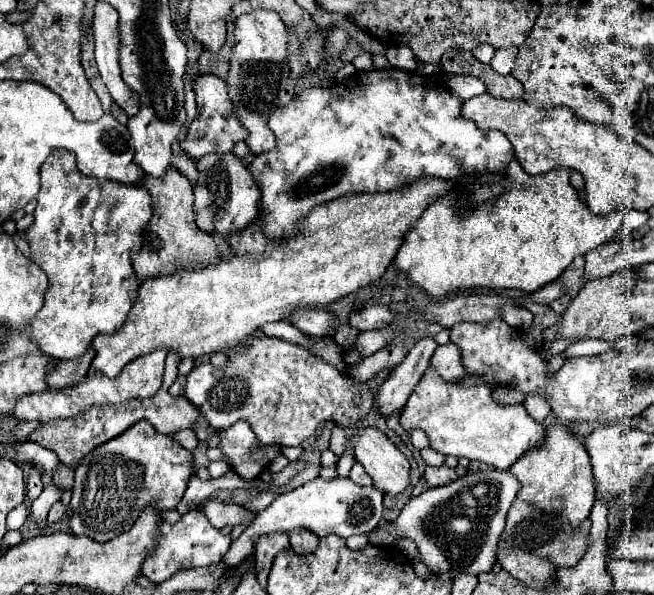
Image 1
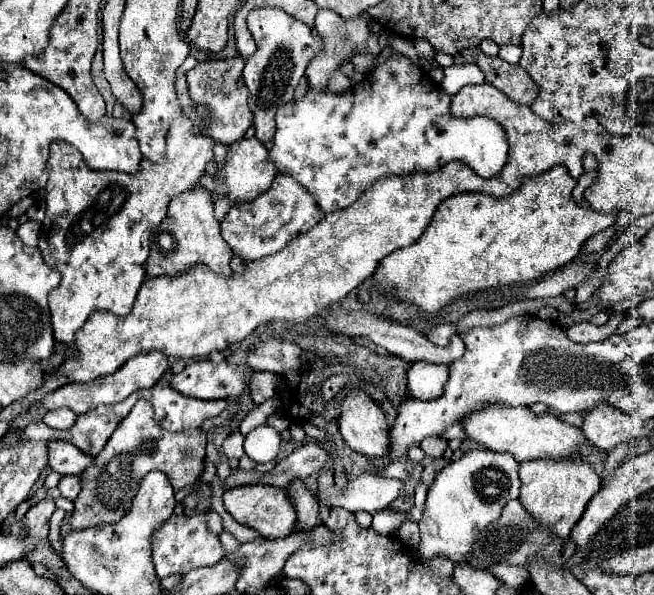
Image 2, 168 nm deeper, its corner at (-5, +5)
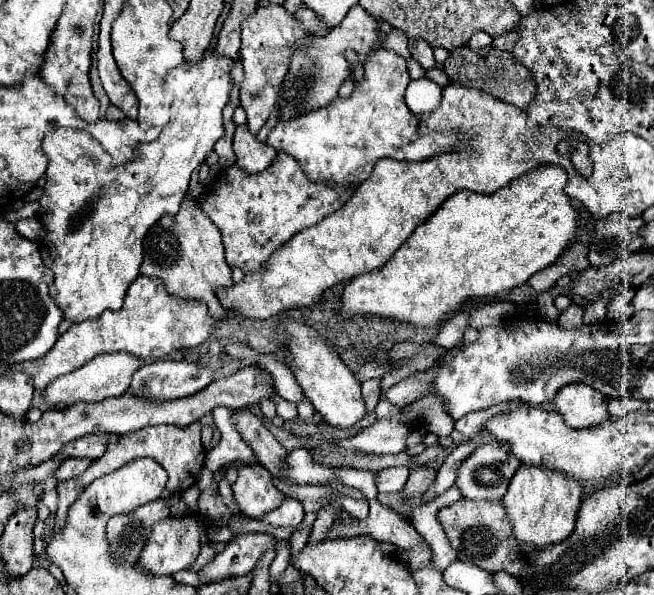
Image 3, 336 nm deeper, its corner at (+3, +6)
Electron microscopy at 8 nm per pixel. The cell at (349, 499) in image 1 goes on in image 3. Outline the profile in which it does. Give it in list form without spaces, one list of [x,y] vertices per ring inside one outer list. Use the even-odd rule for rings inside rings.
[[[400,466],[400,468],[388,468],[388,470],[380,470],[376,474],[376,488],[378,492],[390,494],[390,492],[398,492],[404,488],[408,478],[408,468]]]

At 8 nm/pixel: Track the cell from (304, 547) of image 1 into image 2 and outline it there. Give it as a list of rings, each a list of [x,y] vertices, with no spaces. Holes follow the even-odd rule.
[[[292,479],[290,481],[290,497],[298,515],[298,523],[302,525],[304,531],[310,531],[312,527],[316,527],[318,521],[318,501],[312,495],[312,491],[306,487],[306,483],[302,479]]]

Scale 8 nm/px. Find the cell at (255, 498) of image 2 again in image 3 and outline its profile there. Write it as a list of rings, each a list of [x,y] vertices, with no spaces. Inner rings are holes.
[[[260,464],[242,466],[238,480],[232,484],[232,492],[238,510],[252,520],[262,520],[284,502],[284,494],[274,488],[272,476]]]

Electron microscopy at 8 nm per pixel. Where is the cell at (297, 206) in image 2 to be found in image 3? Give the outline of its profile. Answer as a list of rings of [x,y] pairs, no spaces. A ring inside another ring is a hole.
[[[282,152],[276,156],[270,168],[256,176],[242,174],[242,170],[236,166],[224,170],[218,176],[214,188],[200,202],[200,208],[222,232],[228,266],[236,266],[244,272],[254,272],[268,262],[270,254],[276,248],[280,248],[300,230],[310,228],[324,216],[336,212],[350,196],[352,188],[346,188],[346,192],[342,192],[342,188],[332,190],[322,188],[322,184],[310,184],[306,176],[302,176],[298,162]]]

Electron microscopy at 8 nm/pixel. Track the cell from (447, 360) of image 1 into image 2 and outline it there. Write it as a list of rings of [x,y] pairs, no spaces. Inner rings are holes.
[[[356,311],[356,313],[332,313],[332,315],[326,317],[326,325],[330,329],[334,329],[338,333],[344,333],[344,335],[350,335],[350,337],[364,335],[370,341],[374,341],[376,345],[384,347],[388,353],[402,357],[404,361],[430,361],[430,363],[450,365],[452,361],[456,361],[456,359],[460,359],[464,355],[464,341],[462,341],[460,335],[454,335],[448,347],[436,347],[434,343],[430,343],[422,333],[418,333],[412,327],[404,327],[404,325],[400,325],[396,321],[388,321],[388,319],[378,317],[378,315],[368,315],[368,313],[362,313],[362,311]]]

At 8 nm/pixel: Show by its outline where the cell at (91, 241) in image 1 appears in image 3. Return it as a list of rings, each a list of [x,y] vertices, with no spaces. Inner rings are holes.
[[[208,52],[200,62],[182,62],[168,72],[164,88],[172,94],[170,122],[164,126],[156,140],[144,142],[146,132],[140,128],[138,117],[132,122],[132,138],[138,144],[138,154],[134,160],[110,168],[110,156],[102,150],[98,140],[94,140],[84,130],[56,128],[52,134],[46,134],[42,140],[42,150],[48,156],[46,184],[40,196],[38,220],[42,222],[46,234],[38,240],[42,260],[46,268],[54,272],[54,284],[50,286],[50,296],[62,308],[64,320],[78,324],[86,318],[96,318],[104,310],[120,310],[124,296],[132,280],[140,274],[142,264],[142,240],[148,228],[160,220],[164,214],[176,214],[182,198],[188,192],[188,182],[192,172],[206,160],[214,150],[218,138],[222,138],[222,108],[228,104],[232,90],[230,68],[232,58],[220,58],[214,52]]]

